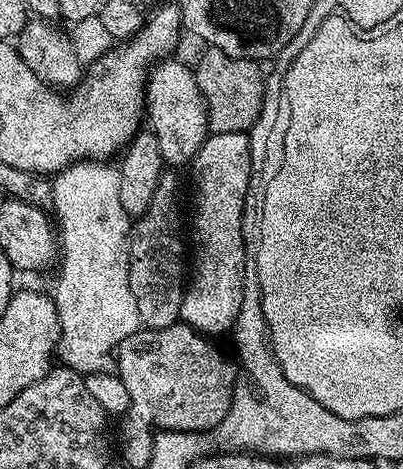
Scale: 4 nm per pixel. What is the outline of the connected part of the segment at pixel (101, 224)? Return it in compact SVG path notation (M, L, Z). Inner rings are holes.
M104 159L76 161L51 178L50 209L58 226L60 256L58 261L60 278L56 281L56 293L54 292L60 324L58 361L61 366L85 375L113 372L114 354L122 339L134 335L136 330L141 328L138 306L134 303L134 294L130 292L128 274L130 219L122 207L121 197L118 196L119 168L115 164L107 165L107 163L109 162Z

